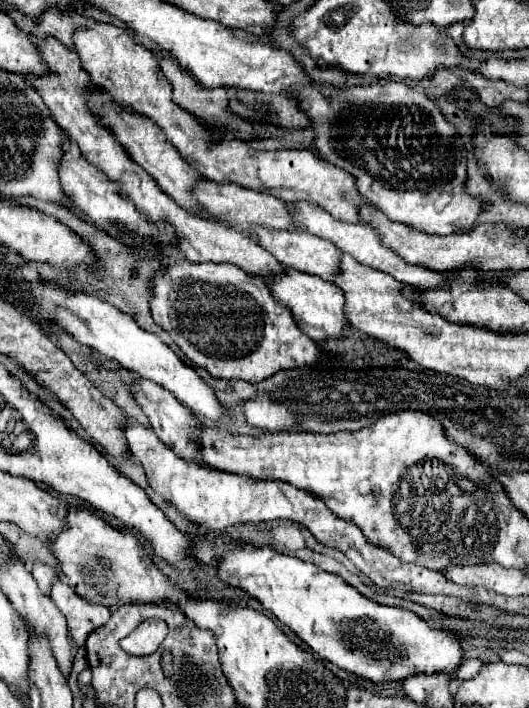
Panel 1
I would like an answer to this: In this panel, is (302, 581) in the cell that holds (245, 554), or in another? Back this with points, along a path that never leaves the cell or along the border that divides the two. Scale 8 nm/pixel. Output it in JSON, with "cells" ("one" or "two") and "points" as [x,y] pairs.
{"cells":"one","points":[[271,570],[300,577]]}

